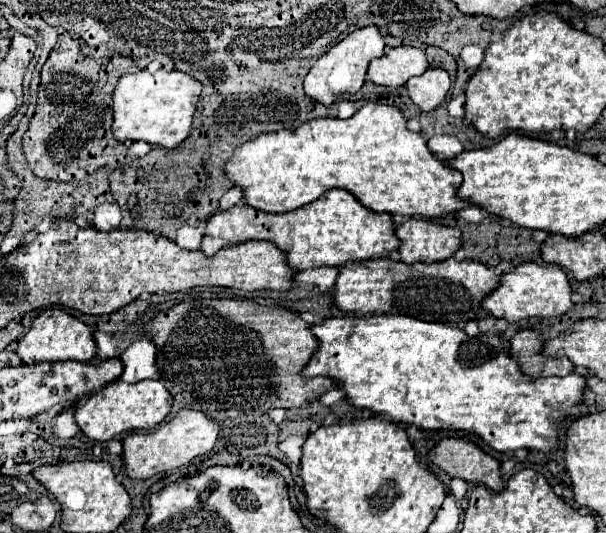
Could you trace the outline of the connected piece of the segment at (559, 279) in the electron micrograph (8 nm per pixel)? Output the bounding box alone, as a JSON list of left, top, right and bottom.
[483,263,575,323]

